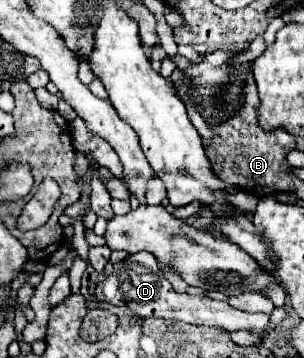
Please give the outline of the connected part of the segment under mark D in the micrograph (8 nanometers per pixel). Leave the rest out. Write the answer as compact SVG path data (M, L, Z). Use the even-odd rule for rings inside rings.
M137 252L127 256L125 260L115 264L115 270L97 284L95 296L101 302L115 304L115 306L127 306L133 314L139 318L167 318L167 320L181 320L187 324L205 324L205 326L219 326L225 328L227 332L237 332L237 330L257 330L263 334L269 326L267 314L251 314L233 308L227 302L211 300L207 296L189 296L189 294L177 294L167 278L161 272L161 264L157 262L155 256L149 252Z

